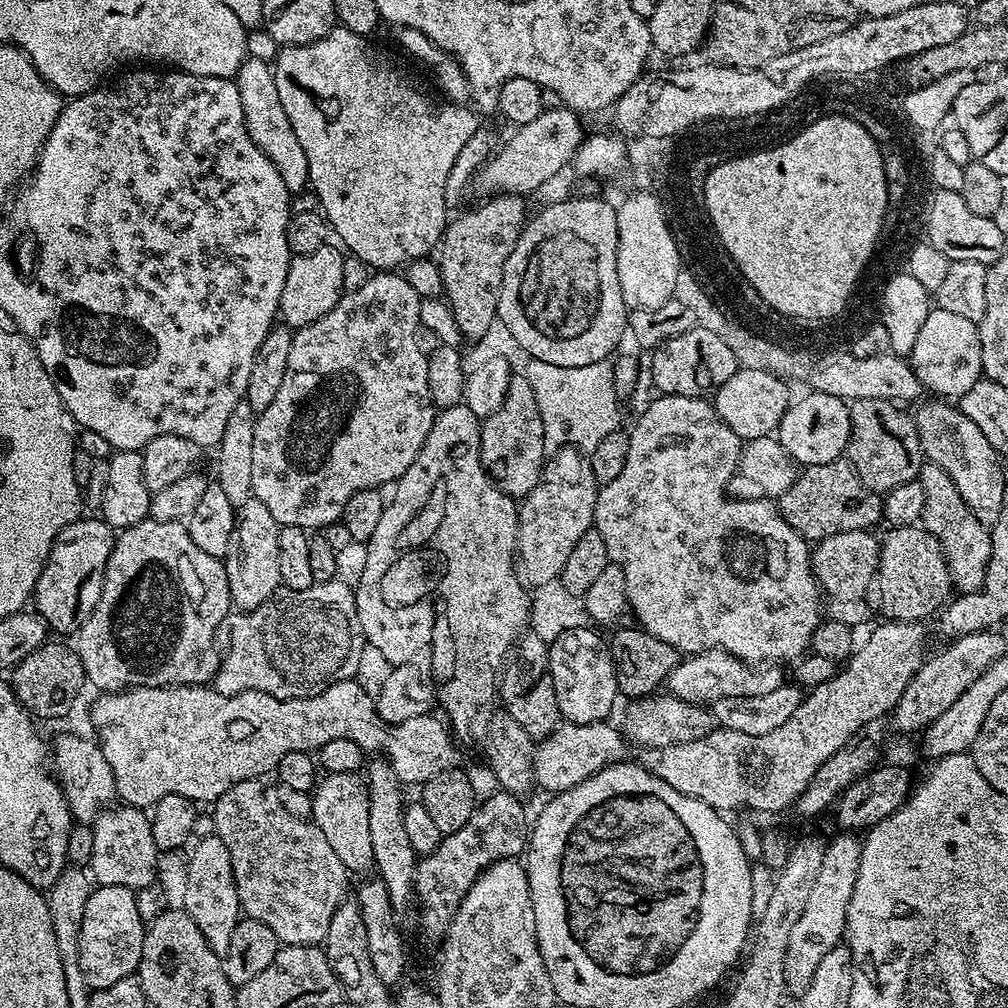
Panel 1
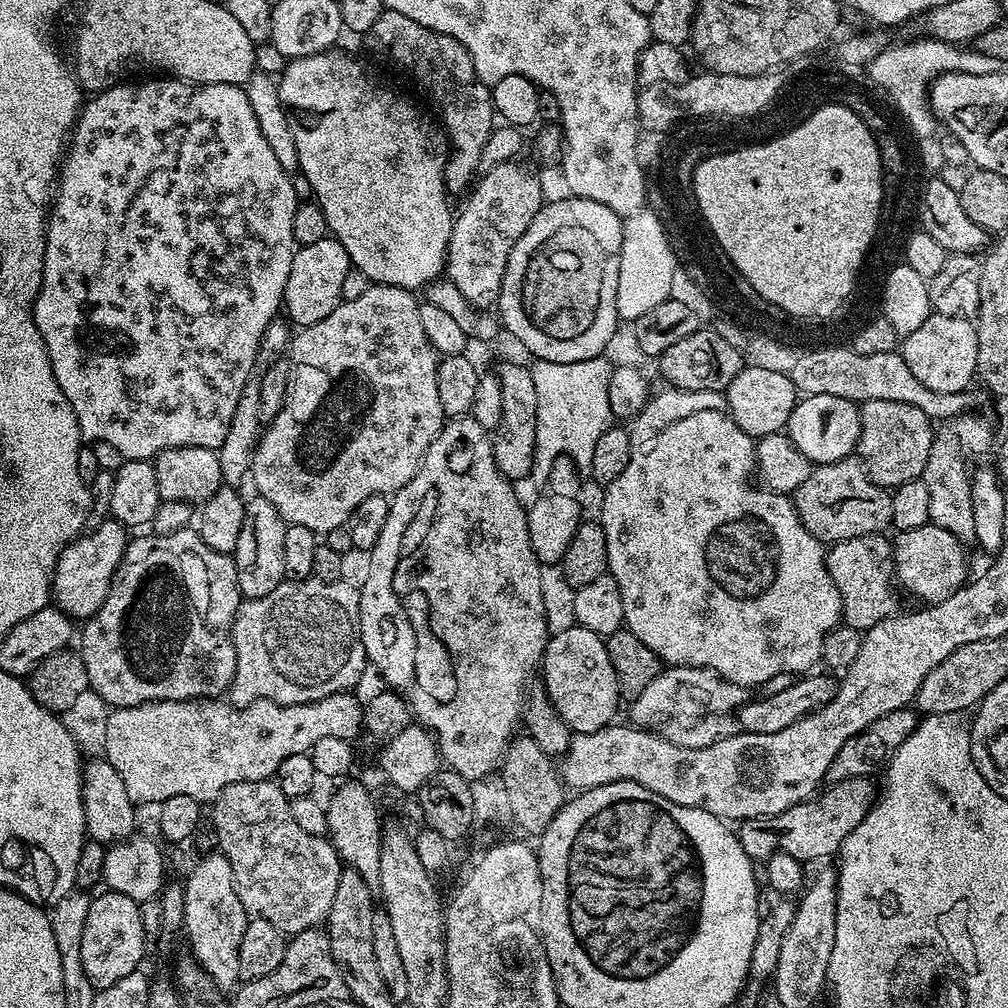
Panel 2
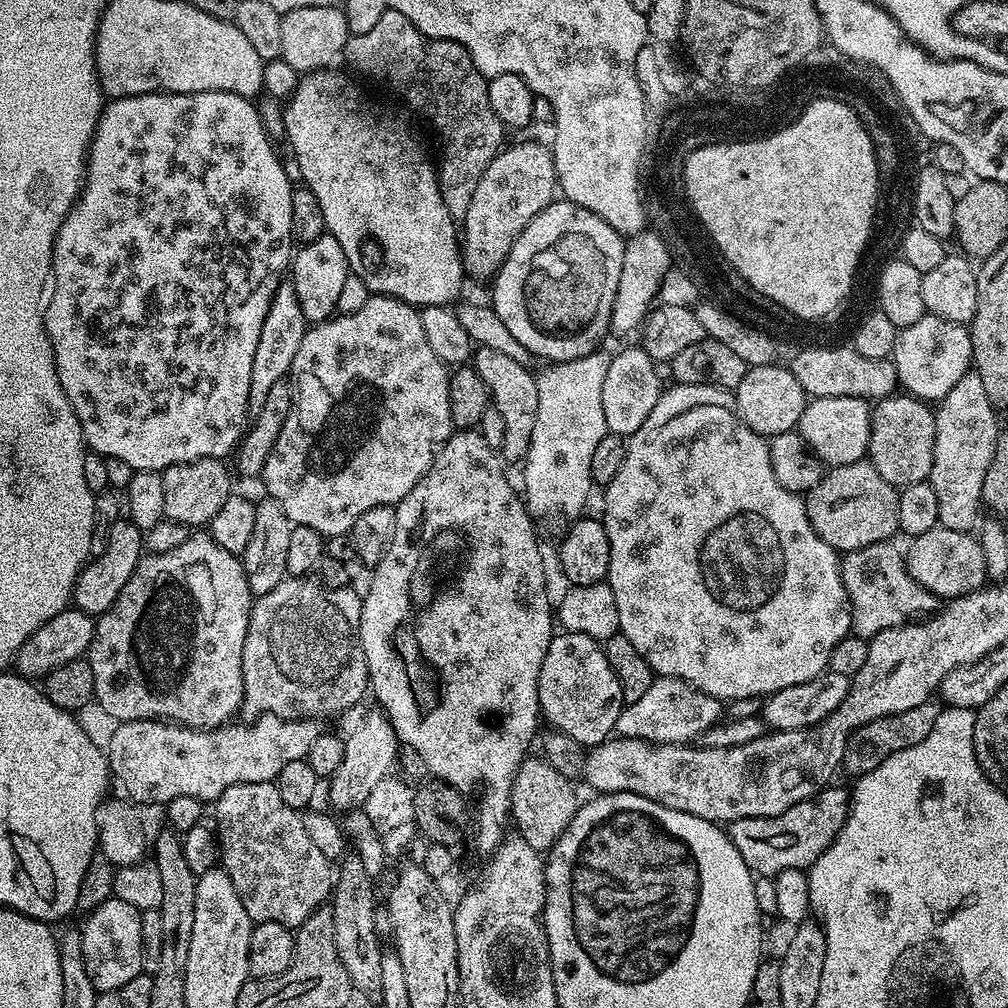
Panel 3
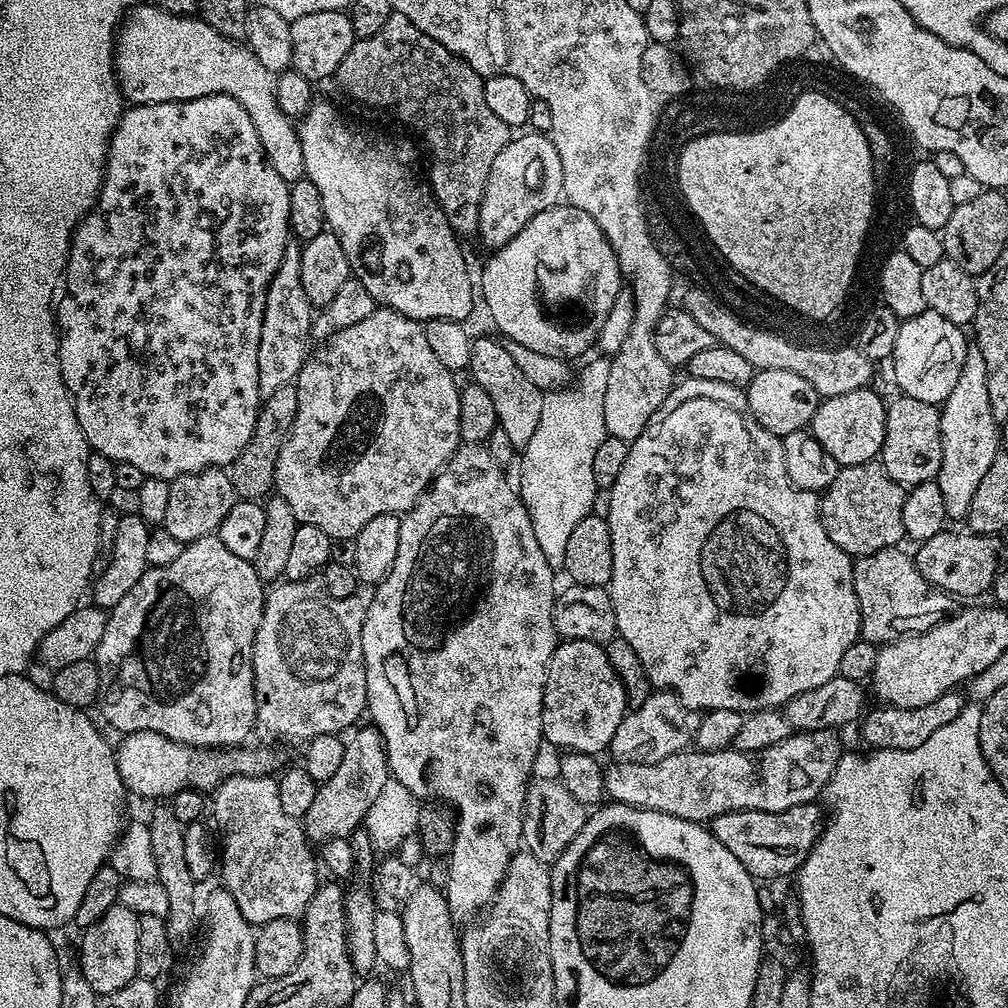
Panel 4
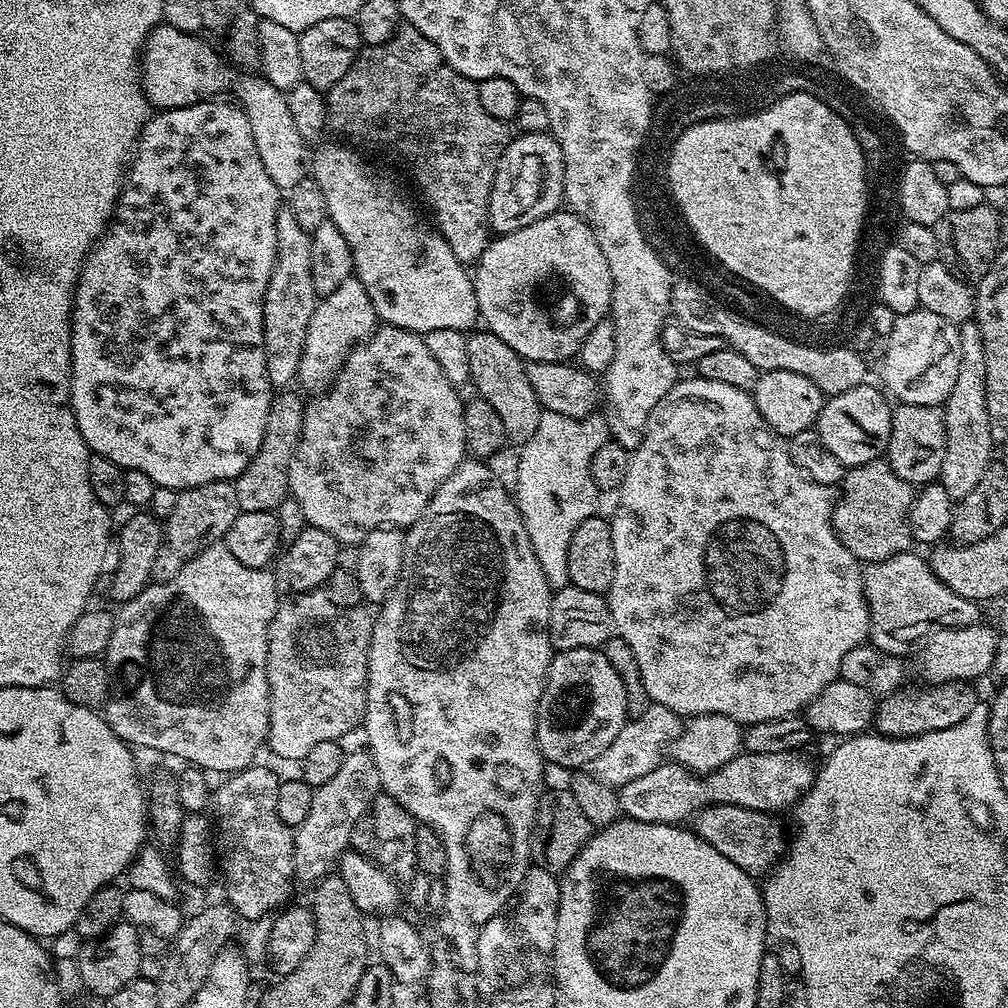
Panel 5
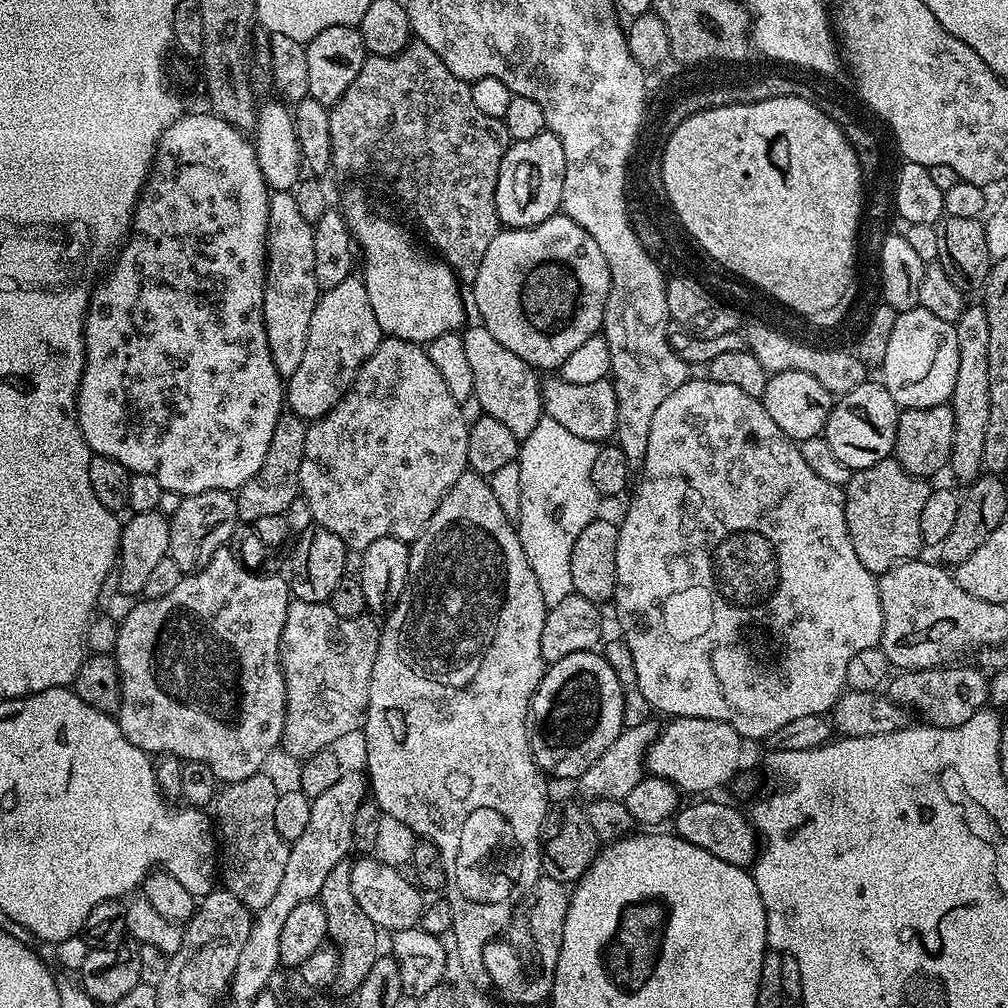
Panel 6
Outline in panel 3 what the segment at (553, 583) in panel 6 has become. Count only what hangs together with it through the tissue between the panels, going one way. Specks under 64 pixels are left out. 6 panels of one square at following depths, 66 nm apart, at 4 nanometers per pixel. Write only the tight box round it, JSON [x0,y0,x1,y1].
[522,350,611,521]

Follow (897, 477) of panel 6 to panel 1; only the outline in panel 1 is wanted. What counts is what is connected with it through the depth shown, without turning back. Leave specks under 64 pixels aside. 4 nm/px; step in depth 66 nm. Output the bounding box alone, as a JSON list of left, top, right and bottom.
[778,458,884,542]

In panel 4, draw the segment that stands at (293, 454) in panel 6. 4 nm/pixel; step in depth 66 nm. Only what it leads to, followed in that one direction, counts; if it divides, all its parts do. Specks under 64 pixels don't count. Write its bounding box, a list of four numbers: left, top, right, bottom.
[230,383,298,502]

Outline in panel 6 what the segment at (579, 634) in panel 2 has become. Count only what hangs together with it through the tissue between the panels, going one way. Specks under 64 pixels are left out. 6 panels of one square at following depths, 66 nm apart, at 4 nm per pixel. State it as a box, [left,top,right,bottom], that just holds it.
[530,651,624,781]

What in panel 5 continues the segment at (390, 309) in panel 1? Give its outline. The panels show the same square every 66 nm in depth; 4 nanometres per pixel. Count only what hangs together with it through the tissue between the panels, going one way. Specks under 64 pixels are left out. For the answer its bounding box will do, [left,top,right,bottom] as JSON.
[288,324,468,545]

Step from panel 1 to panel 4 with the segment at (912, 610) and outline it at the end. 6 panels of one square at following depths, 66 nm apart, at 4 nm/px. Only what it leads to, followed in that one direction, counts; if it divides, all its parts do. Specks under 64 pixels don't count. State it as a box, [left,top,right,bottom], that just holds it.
[914,530,1001,598]

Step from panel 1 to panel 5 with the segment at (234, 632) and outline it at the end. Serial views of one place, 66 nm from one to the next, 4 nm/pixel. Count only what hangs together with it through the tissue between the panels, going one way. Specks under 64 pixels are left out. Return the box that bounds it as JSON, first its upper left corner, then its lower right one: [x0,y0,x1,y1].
[266,590,374,762]

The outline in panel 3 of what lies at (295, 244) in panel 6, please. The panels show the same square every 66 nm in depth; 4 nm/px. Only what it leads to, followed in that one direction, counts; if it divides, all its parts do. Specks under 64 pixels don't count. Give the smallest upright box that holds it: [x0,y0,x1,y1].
[249,282,309,415]

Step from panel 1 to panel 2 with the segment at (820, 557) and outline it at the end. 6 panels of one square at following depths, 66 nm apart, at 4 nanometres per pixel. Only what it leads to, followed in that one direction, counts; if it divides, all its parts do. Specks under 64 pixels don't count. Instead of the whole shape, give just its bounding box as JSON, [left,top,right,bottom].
[826,534,898,634]

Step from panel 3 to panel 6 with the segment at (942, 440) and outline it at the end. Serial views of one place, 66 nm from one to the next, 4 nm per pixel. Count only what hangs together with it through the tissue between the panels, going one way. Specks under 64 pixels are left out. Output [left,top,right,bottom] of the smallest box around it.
[950,303,990,482]

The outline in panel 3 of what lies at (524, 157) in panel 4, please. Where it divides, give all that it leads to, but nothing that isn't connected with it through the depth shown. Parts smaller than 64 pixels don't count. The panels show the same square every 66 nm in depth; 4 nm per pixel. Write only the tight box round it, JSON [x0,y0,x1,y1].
[462,140,558,282]

